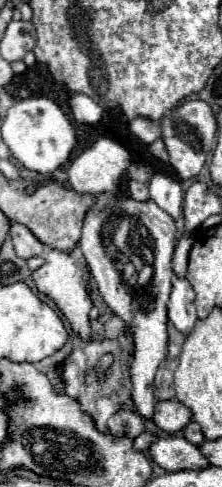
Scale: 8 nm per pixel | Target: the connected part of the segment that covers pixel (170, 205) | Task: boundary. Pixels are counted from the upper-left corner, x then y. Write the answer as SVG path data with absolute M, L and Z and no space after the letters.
M155 174L149 182L149 196L173 218L179 218L183 190L177 180L173 180L171 176L165 176L165 174Z

